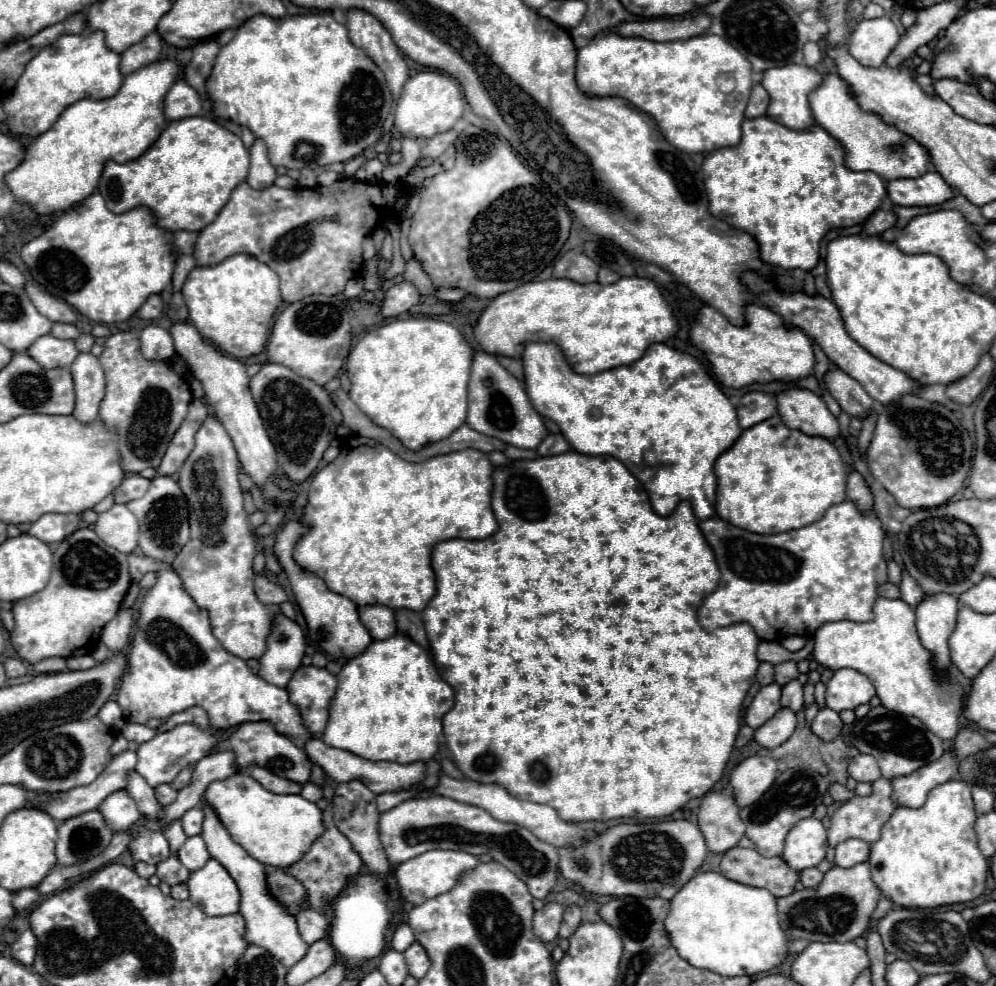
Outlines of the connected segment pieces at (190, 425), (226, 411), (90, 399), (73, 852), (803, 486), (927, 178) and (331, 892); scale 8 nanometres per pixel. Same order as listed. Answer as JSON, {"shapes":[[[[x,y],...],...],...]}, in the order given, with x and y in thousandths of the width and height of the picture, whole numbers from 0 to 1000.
{"shapes":[[[[194,405],[186,427],[176,437],[176,441],[168,453],[168,459],[158,476],[160,482],[174,482],[182,476],[182,472],[186,470],[186,466],[190,463],[190,459],[194,455],[194,443],[200,437],[200,433],[204,431],[204,425],[208,425],[208,421],[210,421],[210,413],[202,405]]],[[[174,326],[170,336],[172,336],[172,342],[176,346],[178,360],[190,372],[192,380],[198,386],[202,386],[208,411],[212,413],[214,421],[224,429],[226,437],[232,441],[232,447],[236,451],[236,457],[240,461],[244,478],[262,494],[276,480],[278,466],[276,466],[276,453],[274,453],[272,445],[268,443],[268,437],[266,437],[264,427],[260,423],[258,411],[256,411],[254,401],[250,397],[248,372],[240,364],[228,362],[220,354],[216,354],[212,348],[208,348],[202,342],[202,338],[196,334],[194,328]]],[[[79,358],[69,374],[77,399],[77,411],[73,421],[81,429],[95,429],[99,425],[99,409],[105,401],[105,382],[99,364],[91,358]]],[[[97,820],[61,833],[57,845],[57,877],[61,879],[101,867],[113,851],[113,841],[107,839],[107,833]]],[[[782,421],[760,429],[744,439],[734,455],[730,455],[718,470],[720,482],[720,522],[734,532],[746,534],[754,541],[774,543],[808,534],[828,522],[834,512],[846,510],[850,478],[840,453],[826,443],[806,441],[806,437],[790,435]]],[[[933,173],[921,182],[901,182],[891,186],[895,206],[909,210],[937,210],[959,200],[957,192],[941,173]]],[[[330,792],[324,802],[328,810],[328,818],[324,823],[326,845],[312,857],[312,861],[298,875],[286,881],[290,887],[296,887],[296,891],[300,891],[304,900],[308,900],[308,916],[312,922],[326,922],[328,918],[332,918],[332,914],[344,904],[344,900],[348,900],[352,887],[358,887],[364,879],[364,873],[360,871],[358,863],[352,859],[352,853],[334,835],[334,818],[332,818],[334,800],[336,800],[336,794]]]]}

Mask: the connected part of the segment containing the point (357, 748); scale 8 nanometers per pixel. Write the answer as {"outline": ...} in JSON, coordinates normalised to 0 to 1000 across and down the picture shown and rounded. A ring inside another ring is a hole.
{"outline":[[[397,642],[395,646],[387,648],[387,650],[374,650],[366,662],[350,668],[342,683],[338,685],[338,703],[336,707],[332,709],[332,715],[330,715],[330,733],[322,745],[322,749],[330,756],[330,758],[340,758],[340,760],[346,760],[346,762],[352,762],[354,766],[364,766],[364,770],[377,770],[377,772],[395,772],[395,774],[417,774],[417,772],[425,772],[429,774],[431,770],[435,770],[435,766],[439,764],[439,758],[441,758],[441,745],[445,741],[445,725],[455,717],[455,699],[443,689],[443,685],[439,683],[439,676],[433,668],[433,664],[421,656],[419,652],[415,652],[411,646],[407,646],[405,642]]]}

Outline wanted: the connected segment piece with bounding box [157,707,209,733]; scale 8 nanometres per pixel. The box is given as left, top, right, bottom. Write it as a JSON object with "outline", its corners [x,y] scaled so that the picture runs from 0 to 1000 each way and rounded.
{"outline":[[[192,717],[192,719],[188,719],[188,721],[182,721],[182,723],[172,725],[166,733],[162,733],[162,735],[160,735],[158,743],[172,741],[172,737],[178,737],[180,733],[196,733],[198,737],[210,737],[208,723],[206,723],[202,717]]]}

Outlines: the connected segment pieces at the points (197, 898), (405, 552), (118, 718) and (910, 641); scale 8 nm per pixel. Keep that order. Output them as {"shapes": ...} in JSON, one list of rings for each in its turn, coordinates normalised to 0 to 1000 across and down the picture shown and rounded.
{"shapes":[[[[210,871],[206,879],[192,885],[188,902],[192,914],[208,928],[224,930],[240,924],[240,902],[228,881],[216,871]]],[[[352,443],[344,449],[344,455],[342,455],[340,463],[334,470],[326,472],[322,478],[318,478],[318,482],[312,488],[310,508],[304,516],[302,526],[300,526],[306,532],[308,539],[298,549],[298,553],[294,557],[294,567],[304,579],[320,583],[334,601],[340,601],[340,603],[352,608],[360,616],[387,614],[391,618],[413,618],[413,620],[421,622],[429,616],[429,612],[437,603],[437,581],[433,577],[433,557],[435,557],[435,553],[443,551],[443,549],[449,549],[449,547],[457,547],[457,545],[461,545],[461,547],[487,547],[487,545],[491,545],[499,539],[499,528],[497,528],[497,522],[493,518],[493,476],[495,474],[491,470],[489,461],[479,457],[479,455],[455,457],[455,459],[449,459],[449,461],[433,463],[425,470],[411,470],[411,468],[403,466],[401,461],[397,461],[387,451],[374,447],[374,445]]],[[[107,711],[101,717],[101,721],[97,723],[97,727],[113,741],[119,741],[126,735],[126,729],[123,729],[123,723],[121,723],[121,717],[117,715],[117,711]]],[[[883,605],[877,612],[877,628],[868,632],[838,630],[828,632],[816,642],[816,666],[830,678],[858,678],[874,689],[887,717],[917,725],[945,749],[961,745],[967,701],[953,689],[941,691],[935,678],[935,662],[925,656],[919,636],[919,620],[905,608]]]]}

